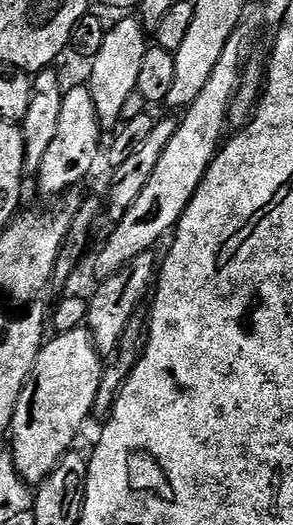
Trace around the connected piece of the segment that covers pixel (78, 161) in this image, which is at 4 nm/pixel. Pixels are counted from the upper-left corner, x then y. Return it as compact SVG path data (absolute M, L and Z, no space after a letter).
M89 85L63 93L56 136L52 139L52 145L44 155L44 160L40 160L40 168L36 175L39 192L61 196L78 188L89 176L90 169L98 158L98 145L101 144L102 137L104 131L96 116L96 103L92 100Z

